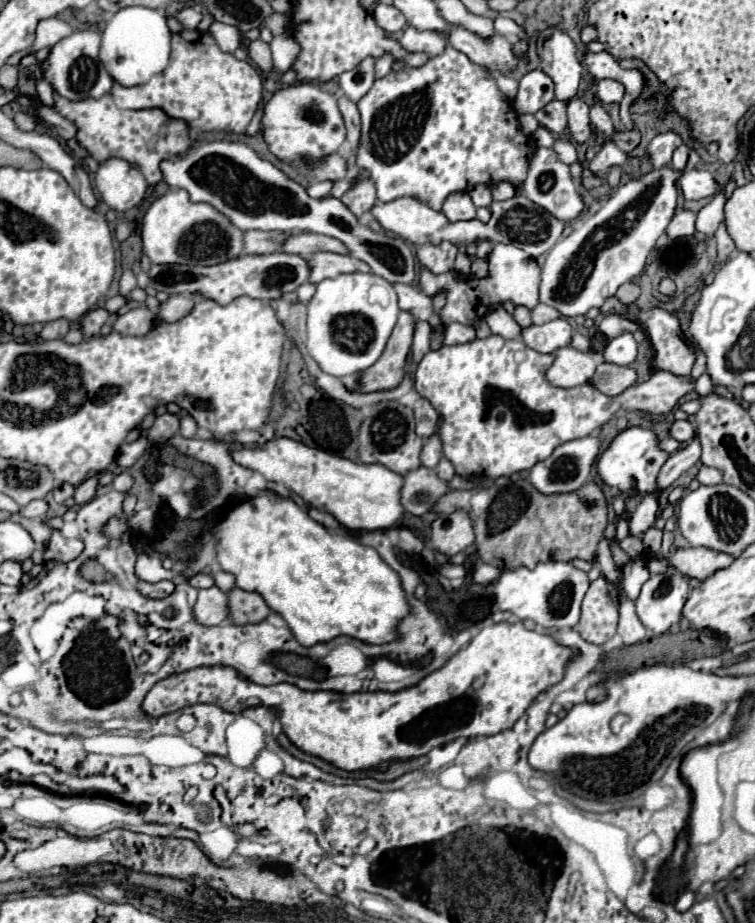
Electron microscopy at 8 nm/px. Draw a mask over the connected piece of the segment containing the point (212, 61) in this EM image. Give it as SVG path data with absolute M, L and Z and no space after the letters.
M168 16L172 30L172 56L164 72L150 78L146 84L126 88L122 84L112 86L110 94L120 108L146 110L160 108L168 118L184 120L192 132L232 132L242 134L252 118L252 108L258 108L262 98L262 80L258 72L244 60L234 58L218 48L210 32L188 30L174 16Z

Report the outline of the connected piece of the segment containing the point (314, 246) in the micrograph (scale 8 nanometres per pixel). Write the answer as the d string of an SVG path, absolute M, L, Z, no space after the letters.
M300 232L292 234L284 244L282 252L298 254L298 256L310 256L314 252L336 252L336 254L350 254L346 252L346 246L340 240L334 240L330 236L312 234L312 232Z

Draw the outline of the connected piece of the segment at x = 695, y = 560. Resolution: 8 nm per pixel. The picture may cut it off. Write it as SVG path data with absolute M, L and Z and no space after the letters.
M676 548L670 556L648 556L646 568L650 574L662 574L668 570L678 570L680 574L696 580L704 580L720 568L728 568L732 564L732 556L724 552L714 552L708 548Z

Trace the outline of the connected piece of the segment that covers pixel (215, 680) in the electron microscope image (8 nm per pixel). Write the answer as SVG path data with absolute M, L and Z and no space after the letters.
M500 622L482 628L468 646L464 646L456 656L452 656L440 670L426 676L418 686L400 692L358 692L358 694L338 694L338 692L304 692L292 684L258 686L238 676L236 670L226 666L196 668L182 674L172 674L160 680L144 698L144 712L150 716L162 716L176 712L180 708L208 702L218 704L228 712L242 712L248 702L258 702L262 706L274 706L278 710L280 722L288 738L304 752L324 758L334 766L354 772L364 768L384 770L390 760L424 756L436 746L444 746L456 738L474 738L498 734L514 726L514 720L534 702L534 698L546 688L558 684L564 678L564 670L570 660L578 656L576 650L562 646L548 632L536 632L524 628L522 622Z

